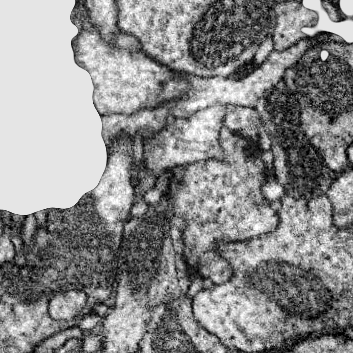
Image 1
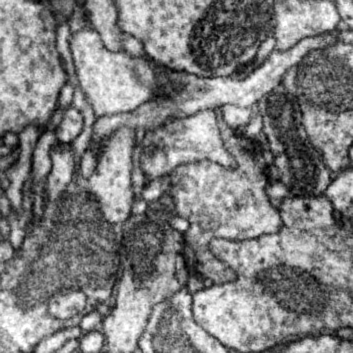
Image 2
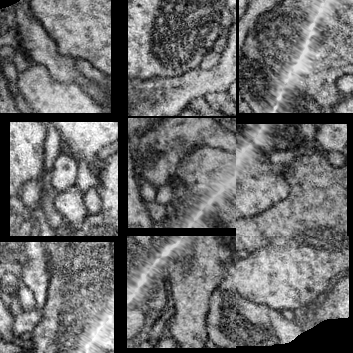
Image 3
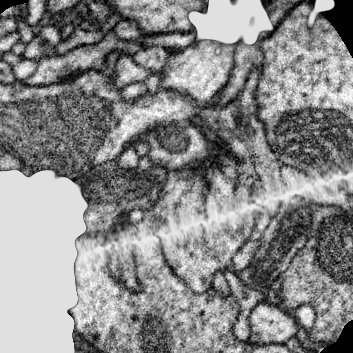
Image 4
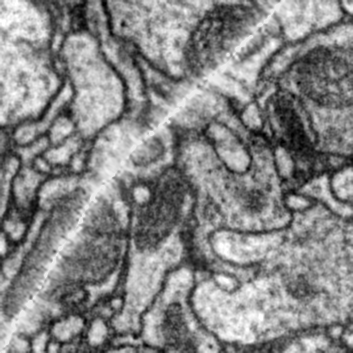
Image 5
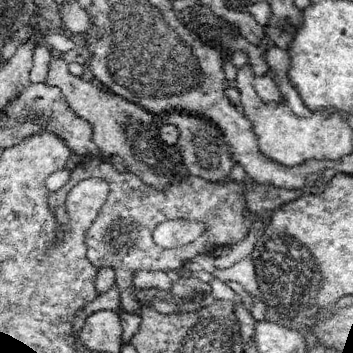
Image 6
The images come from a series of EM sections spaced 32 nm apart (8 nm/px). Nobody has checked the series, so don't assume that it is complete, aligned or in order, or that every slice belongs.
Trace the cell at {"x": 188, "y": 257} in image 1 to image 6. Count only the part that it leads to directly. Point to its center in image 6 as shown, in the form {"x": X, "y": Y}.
{"x": 120, "y": 238}

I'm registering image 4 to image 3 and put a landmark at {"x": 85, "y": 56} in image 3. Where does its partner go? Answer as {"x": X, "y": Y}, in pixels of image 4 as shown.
{"x": 266, "y": 68}

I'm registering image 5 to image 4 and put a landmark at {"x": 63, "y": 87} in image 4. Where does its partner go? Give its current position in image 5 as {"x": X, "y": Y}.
{"x": 36, "y": 220}

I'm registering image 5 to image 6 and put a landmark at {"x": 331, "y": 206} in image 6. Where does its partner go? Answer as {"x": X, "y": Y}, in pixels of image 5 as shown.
{"x": 144, "y": 27}

